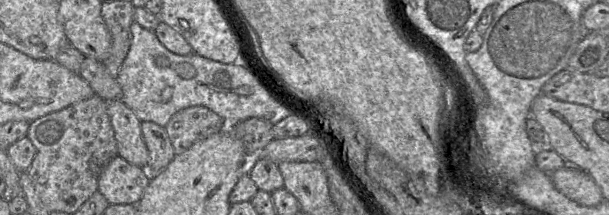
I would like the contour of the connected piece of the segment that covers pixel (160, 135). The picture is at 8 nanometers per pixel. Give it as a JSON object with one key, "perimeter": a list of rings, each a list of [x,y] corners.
{"perimeter":[[[152,121],[141,122],[141,131],[149,153],[146,169],[150,174],[157,173],[176,156],[173,145],[165,128]]]}

